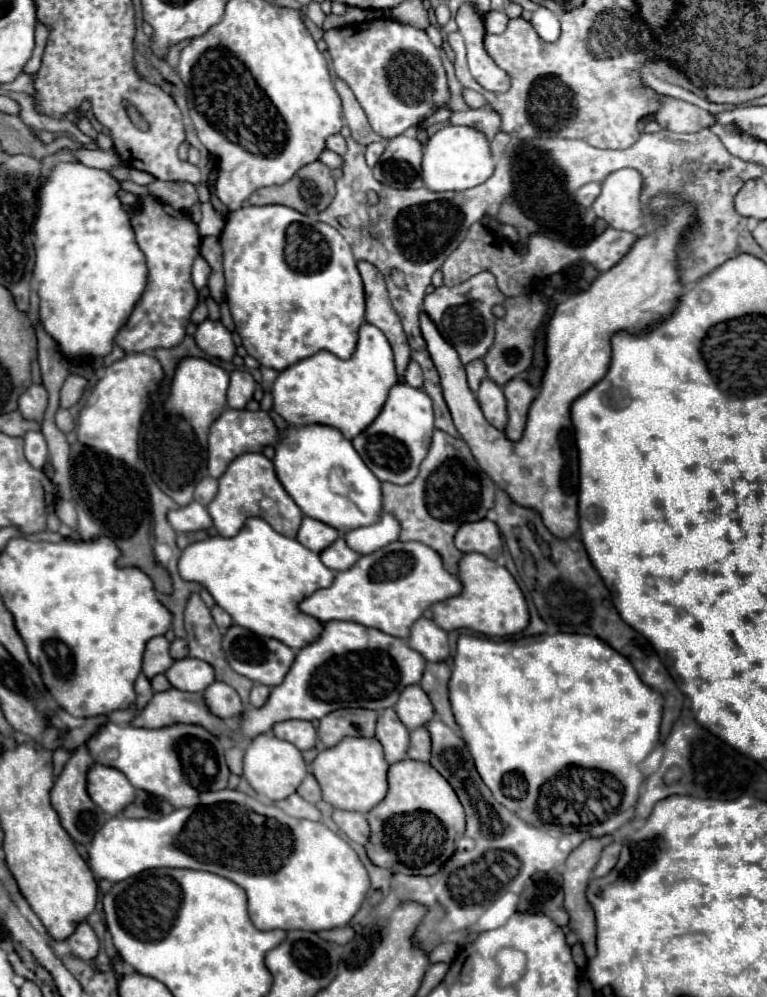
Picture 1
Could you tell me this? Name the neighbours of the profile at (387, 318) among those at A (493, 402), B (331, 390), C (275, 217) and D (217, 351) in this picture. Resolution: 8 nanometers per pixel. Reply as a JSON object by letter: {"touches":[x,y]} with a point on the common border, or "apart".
{"A":"apart","B":{"touches":[389,345]},"C":{"touches":[363,289]},"D":"apart"}

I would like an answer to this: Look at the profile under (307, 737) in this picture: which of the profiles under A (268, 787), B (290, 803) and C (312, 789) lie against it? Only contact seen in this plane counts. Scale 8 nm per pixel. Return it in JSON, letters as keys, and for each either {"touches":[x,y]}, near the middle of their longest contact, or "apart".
{"A":{"touches":[288,741]},"B":"apart","C":"apart"}

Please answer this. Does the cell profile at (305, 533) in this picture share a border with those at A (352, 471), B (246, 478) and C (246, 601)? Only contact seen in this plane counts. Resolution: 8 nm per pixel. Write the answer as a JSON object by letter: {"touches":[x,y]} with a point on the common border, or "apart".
{"A":{"touches":[323,522]},"B":{"touches":[299,526]},"C":{"touches":[305,546]}}

